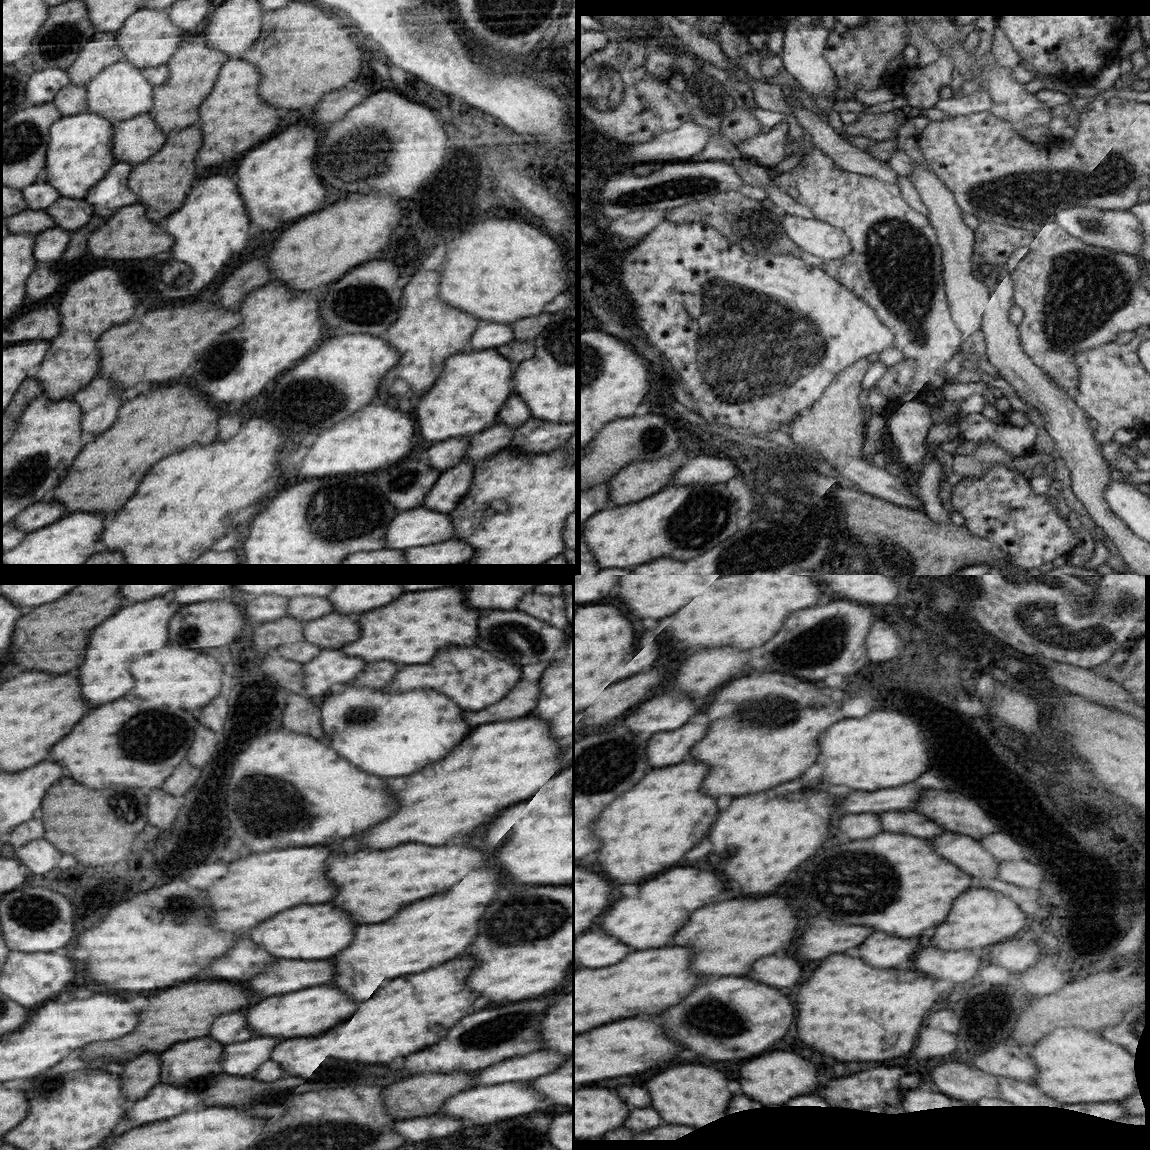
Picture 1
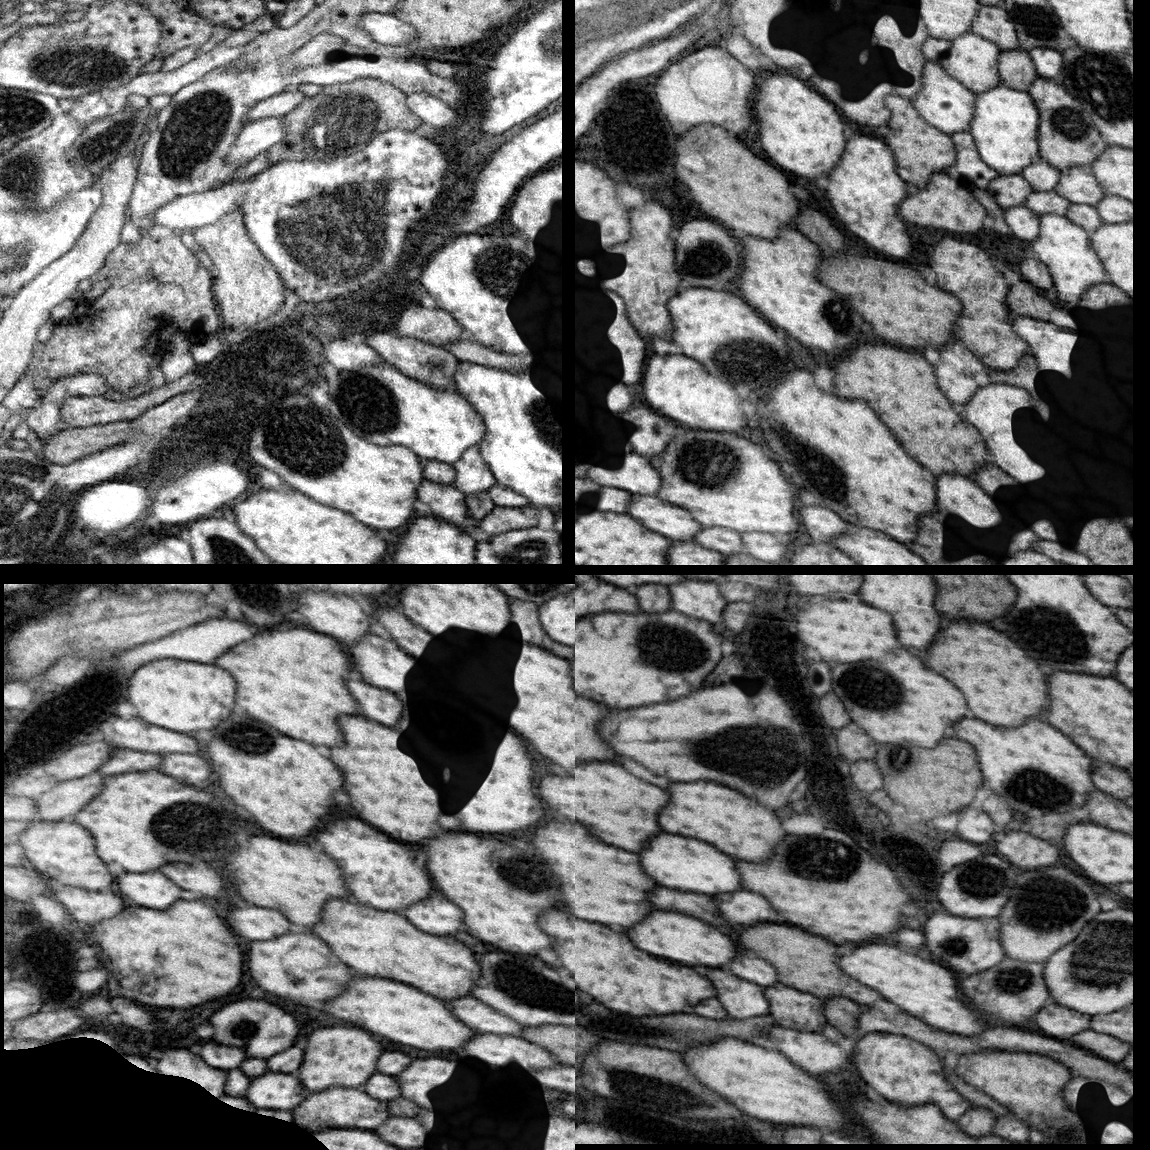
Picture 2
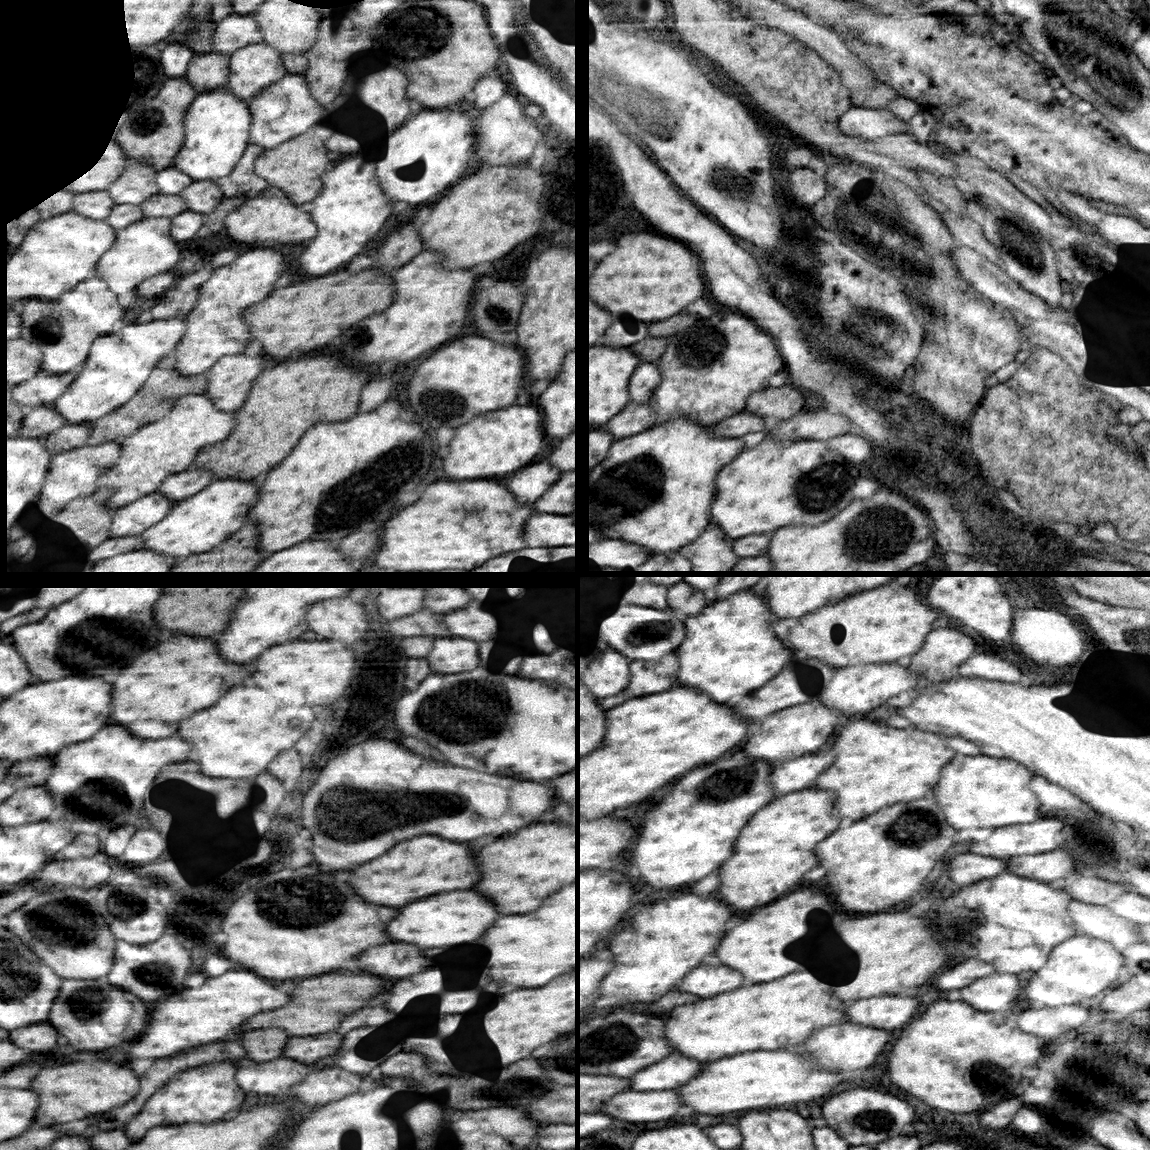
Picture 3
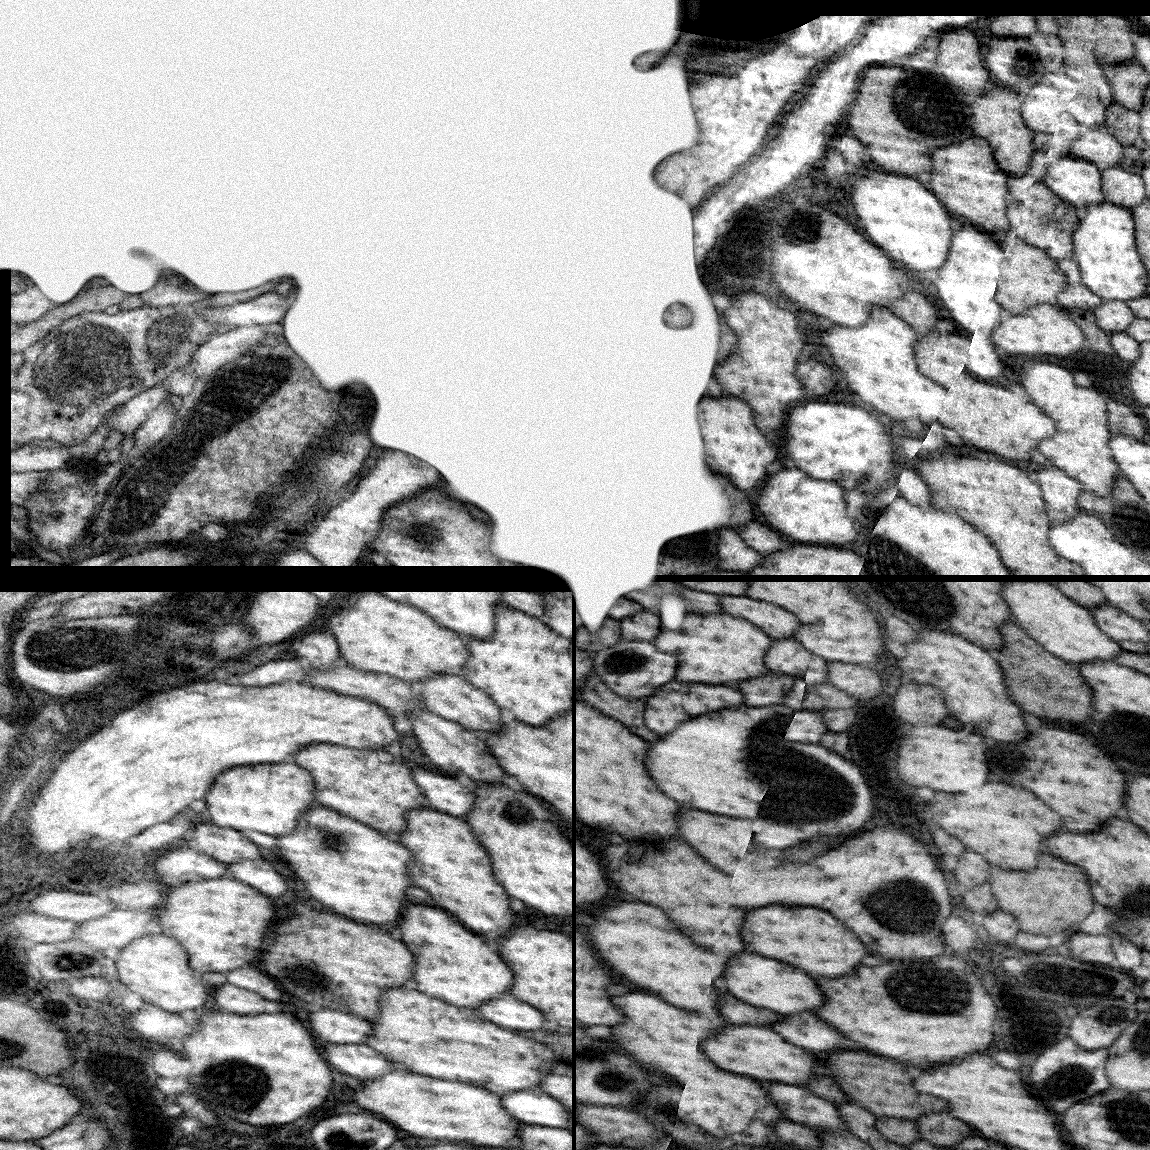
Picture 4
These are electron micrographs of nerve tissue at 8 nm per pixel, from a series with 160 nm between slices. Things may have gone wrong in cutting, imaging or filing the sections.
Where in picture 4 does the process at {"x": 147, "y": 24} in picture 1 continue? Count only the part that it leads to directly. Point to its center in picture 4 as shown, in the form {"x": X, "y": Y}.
{"x": 1052, "y": 107}

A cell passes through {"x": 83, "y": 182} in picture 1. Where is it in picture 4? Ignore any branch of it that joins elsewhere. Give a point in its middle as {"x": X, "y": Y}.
{"x": 1103, "y": 246}

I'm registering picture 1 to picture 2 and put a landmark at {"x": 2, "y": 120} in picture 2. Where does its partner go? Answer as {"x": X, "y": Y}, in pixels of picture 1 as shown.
{"x": 1118, "y": 240}

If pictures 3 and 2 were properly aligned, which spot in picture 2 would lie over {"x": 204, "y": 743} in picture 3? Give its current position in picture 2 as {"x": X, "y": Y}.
{"x": 921, "y": 710}

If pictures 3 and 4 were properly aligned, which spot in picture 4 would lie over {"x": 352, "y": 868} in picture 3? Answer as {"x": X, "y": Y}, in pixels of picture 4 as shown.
{"x": 892, "y": 952}

